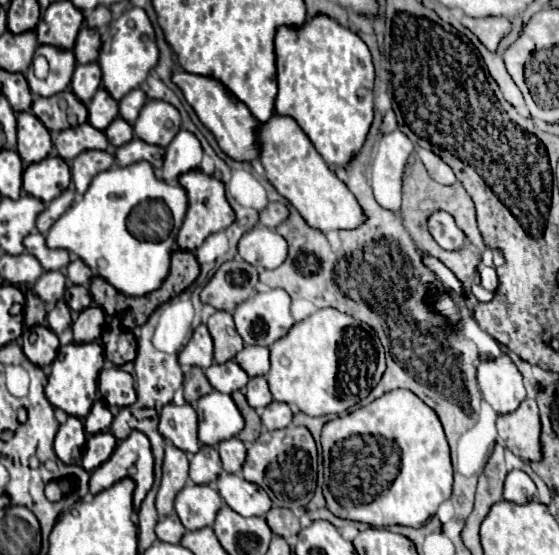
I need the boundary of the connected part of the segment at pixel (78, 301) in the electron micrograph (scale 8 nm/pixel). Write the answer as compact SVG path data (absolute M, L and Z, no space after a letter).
M70 284L66 290L66 302L74 312L82 312L84 308L88 308L92 304L92 296L90 290L86 286L78 286L78 284Z

